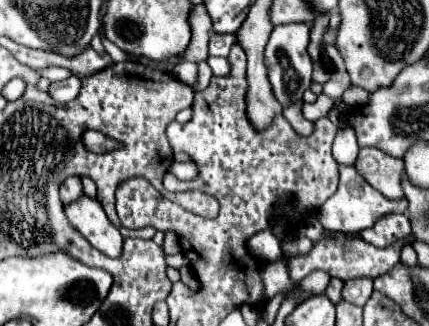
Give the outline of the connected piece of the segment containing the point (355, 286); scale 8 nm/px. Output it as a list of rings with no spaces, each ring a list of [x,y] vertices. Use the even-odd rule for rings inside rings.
[[[354,277],[348,279],[342,287],[342,299],[352,305],[364,305],[368,297],[372,295],[372,279],[370,277]]]

